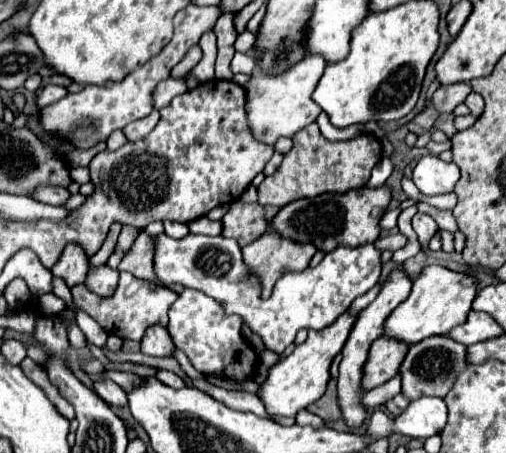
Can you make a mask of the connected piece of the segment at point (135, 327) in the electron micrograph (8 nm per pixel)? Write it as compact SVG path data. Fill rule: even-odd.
M121 273L119 287L111 299L103 299L95 295L87 285L79 285L71 289L73 301L77 307L81 307L87 315L91 315L107 333L117 335L121 339L131 339L131 341L141 341L143 331L149 325L167 325L167 309L171 303L177 299L177 293L161 287L161 285L151 285L143 279L135 279L131 273Z

